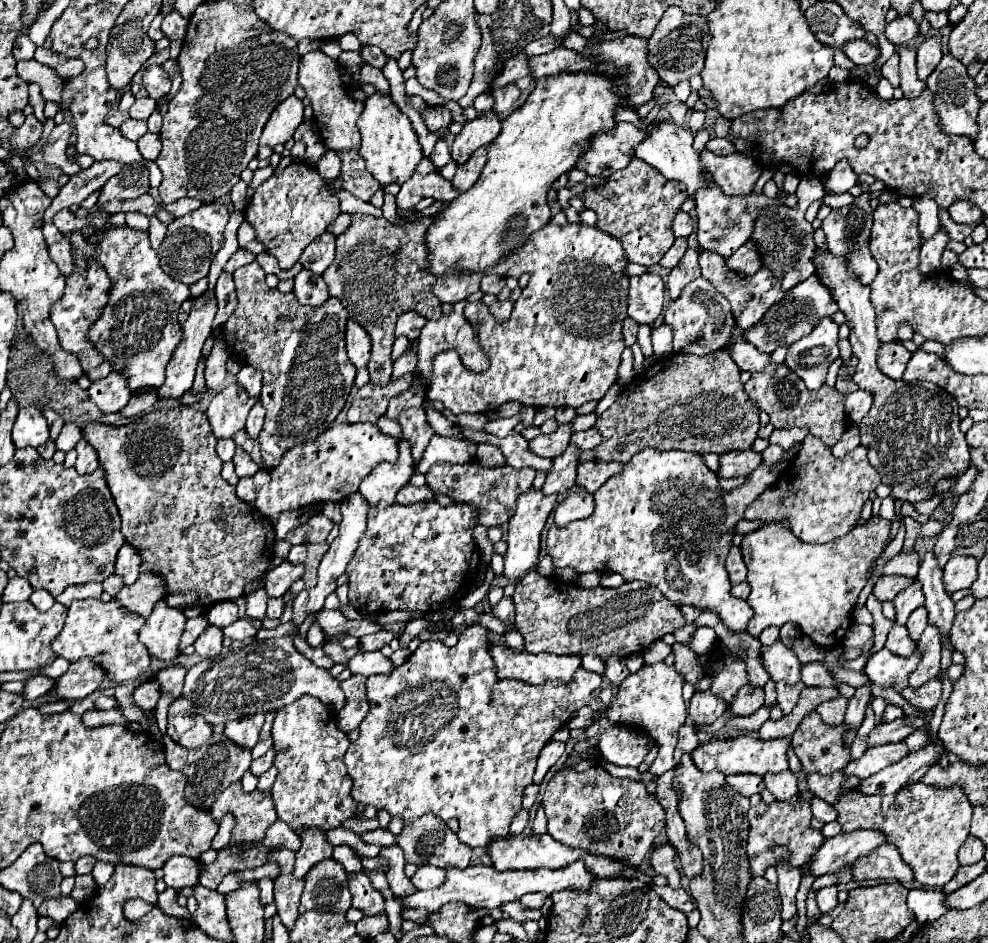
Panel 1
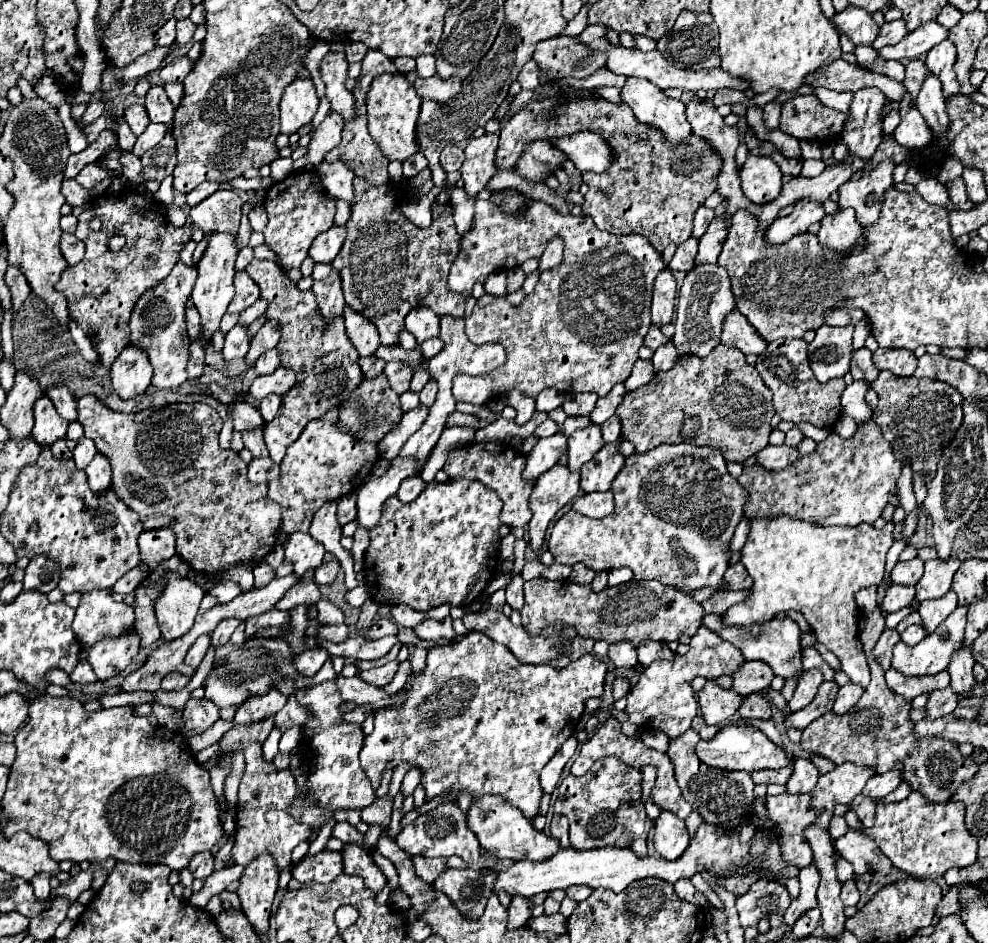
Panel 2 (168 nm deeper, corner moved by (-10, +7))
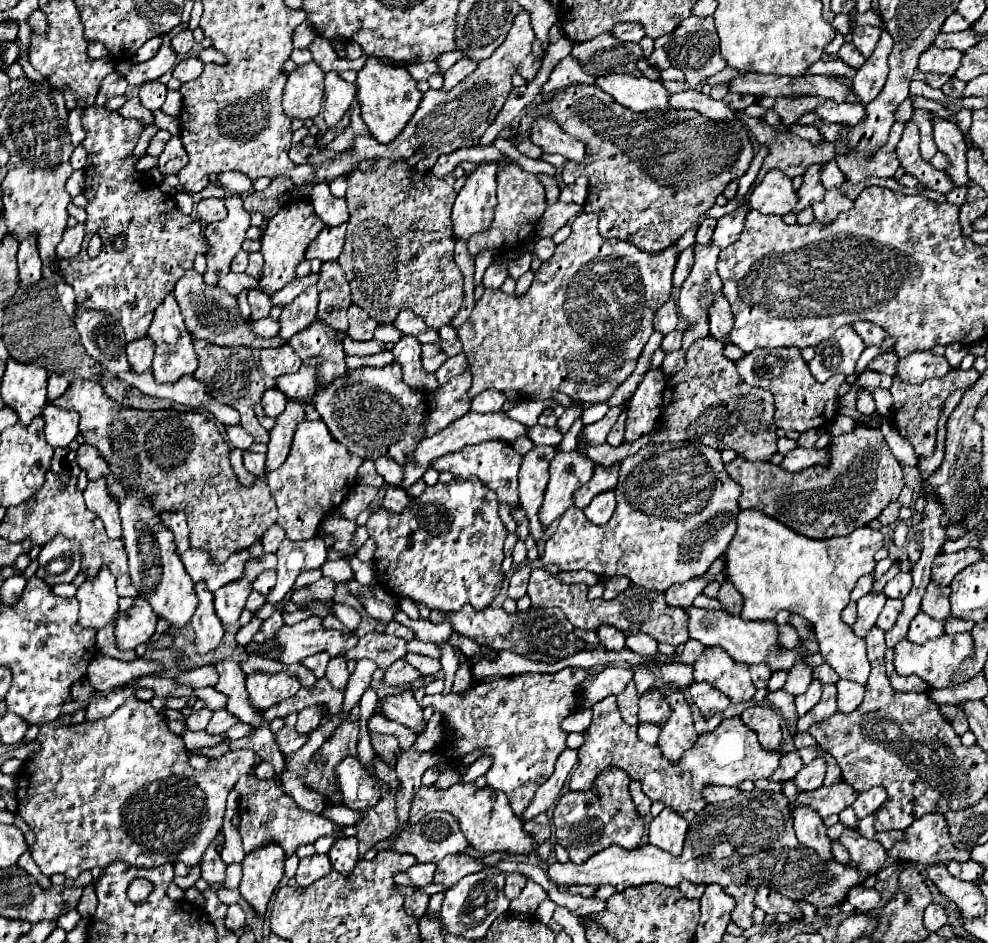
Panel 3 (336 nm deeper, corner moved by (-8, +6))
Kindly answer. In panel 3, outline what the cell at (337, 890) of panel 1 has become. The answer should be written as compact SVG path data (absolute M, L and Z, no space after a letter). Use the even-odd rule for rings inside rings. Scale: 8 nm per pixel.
M314 854L310 858L300 860L300 866L298 866L294 880L300 888L306 888L306 886L314 884L318 878L322 878L324 874L328 874L330 868L332 868L332 864L326 854Z

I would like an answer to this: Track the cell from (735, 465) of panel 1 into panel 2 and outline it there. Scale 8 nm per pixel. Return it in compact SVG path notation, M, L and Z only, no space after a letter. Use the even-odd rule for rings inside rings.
M766 445L762 451L758 451L756 455L756 461L758 465L762 465L764 469L786 469L788 465L792 465L798 457L796 449L794 447L788 447L788 445Z

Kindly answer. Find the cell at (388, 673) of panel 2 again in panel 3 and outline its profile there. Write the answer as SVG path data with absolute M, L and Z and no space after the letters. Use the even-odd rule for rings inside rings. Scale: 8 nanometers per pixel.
M400 658L386 670L384 682L390 686L404 686L404 684L412 684L418 676L420 672L414 666L410 666L404 658Z

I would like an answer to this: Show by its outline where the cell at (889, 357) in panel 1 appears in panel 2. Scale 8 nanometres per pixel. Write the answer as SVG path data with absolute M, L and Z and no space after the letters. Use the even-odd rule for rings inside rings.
M878 347L874 351L874 365L880 371L888 369L894 375L908 377L908 375L914 375L916 363L918 363L918 359L916 359L914 351L910 351L910 349L882 349L882 347Z

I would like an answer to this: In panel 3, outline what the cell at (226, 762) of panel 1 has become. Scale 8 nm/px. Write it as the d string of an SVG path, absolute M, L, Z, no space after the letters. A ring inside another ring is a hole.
M320 678L312 688L300 688L300 692L274 708L268 708L264 712L264 718L270 722L274 718L286 718L290 712L300 712L308 706L318 706L324 704L330 708L330 714L340 714L342 712L342 700L344 700L344 690L334 690L326 678Z

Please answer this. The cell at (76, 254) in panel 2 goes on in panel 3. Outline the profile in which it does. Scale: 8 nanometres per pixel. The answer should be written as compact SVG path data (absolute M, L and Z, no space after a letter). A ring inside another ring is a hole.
M76 224L74 228L66 228L62 242L56 248L56 256L60 260L62 258L74 258L80 252L82 238L84 238L84 224Z

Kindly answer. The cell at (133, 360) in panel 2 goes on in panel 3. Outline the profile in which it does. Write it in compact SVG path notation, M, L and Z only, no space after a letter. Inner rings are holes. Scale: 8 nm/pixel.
M146 336L140 340L132 340L126 346L126 354L128 354L128 362L132 364L132 370L136 374L148 370L152 366L152 356L154 356L154 342Z

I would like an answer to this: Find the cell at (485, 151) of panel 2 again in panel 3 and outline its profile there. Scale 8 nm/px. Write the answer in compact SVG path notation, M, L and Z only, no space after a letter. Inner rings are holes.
M482 162L474 174L466 176L466 186L460 190L452 208L452 236L464 240L472 234L486 232L492 226L496 208L496 164Z

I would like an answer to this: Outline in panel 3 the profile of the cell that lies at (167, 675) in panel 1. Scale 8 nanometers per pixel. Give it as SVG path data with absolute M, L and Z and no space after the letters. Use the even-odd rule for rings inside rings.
M200 580L196 584L196 594L198 594L200 602L198 602L198 608L196 608L190 624L196 630L196 650L198 650L198 654L206 654L206 652L212 652L220 644L226 628L222 626L220 618L216 616L214 594L206 588L204 580Z

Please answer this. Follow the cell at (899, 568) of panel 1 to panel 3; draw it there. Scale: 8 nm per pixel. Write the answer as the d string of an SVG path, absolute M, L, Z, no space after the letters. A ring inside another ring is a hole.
M898 572L884 588L886 598L904 598L912 588L912 574L910 572Z

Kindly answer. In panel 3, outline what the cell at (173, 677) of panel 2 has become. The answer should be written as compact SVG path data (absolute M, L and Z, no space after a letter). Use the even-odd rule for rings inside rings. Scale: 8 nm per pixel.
M214 666L196 668L192 672L184 672L178 676L178 682L190 688L204 688L204 686L216 686L218 682L218 670Z

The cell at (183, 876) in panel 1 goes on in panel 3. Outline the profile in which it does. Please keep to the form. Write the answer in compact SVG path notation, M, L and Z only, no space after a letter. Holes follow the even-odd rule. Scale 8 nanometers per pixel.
M218 834L202 856L202 878L208 884L222 884L226 876L226 864L222 862L220 854L216 852L218 843L224 843L224 837Z

